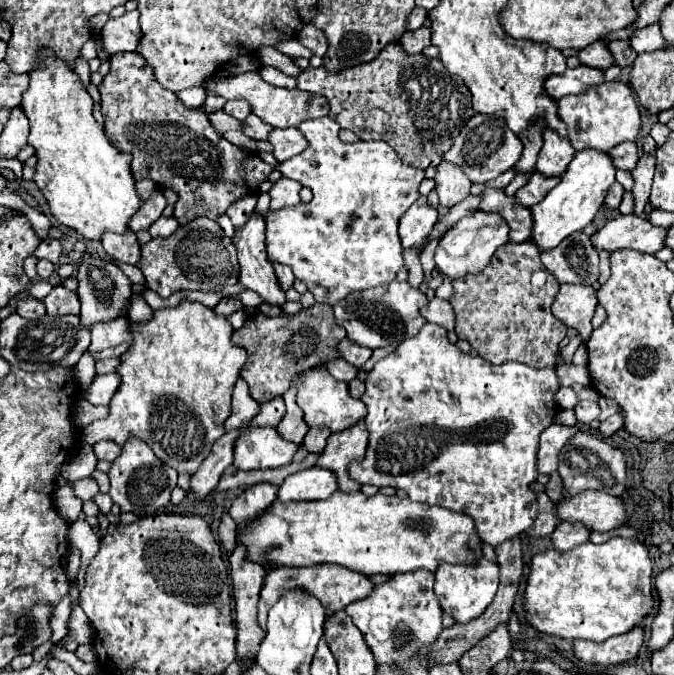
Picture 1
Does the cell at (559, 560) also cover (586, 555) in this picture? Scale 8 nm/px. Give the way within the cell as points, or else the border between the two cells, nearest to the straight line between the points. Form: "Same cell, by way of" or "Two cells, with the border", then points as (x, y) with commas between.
Same cell, by way of (572, 554)

